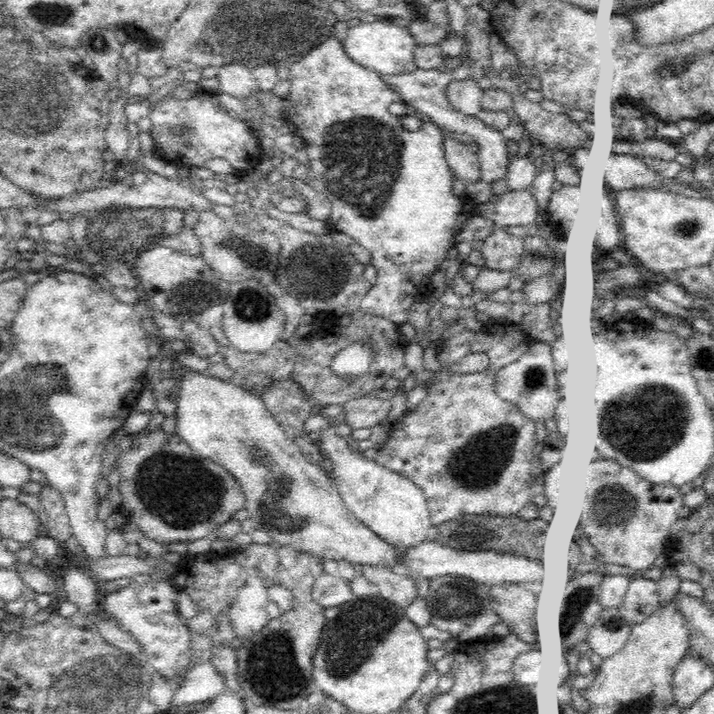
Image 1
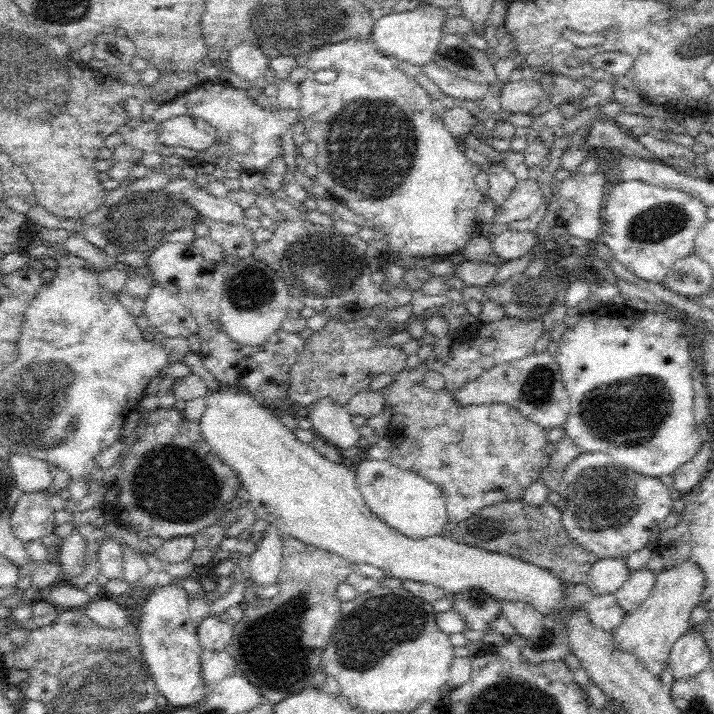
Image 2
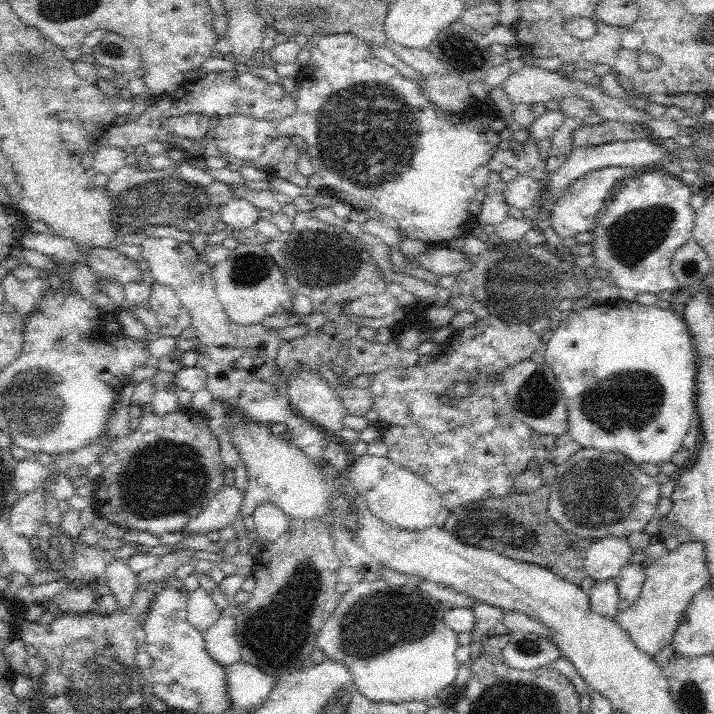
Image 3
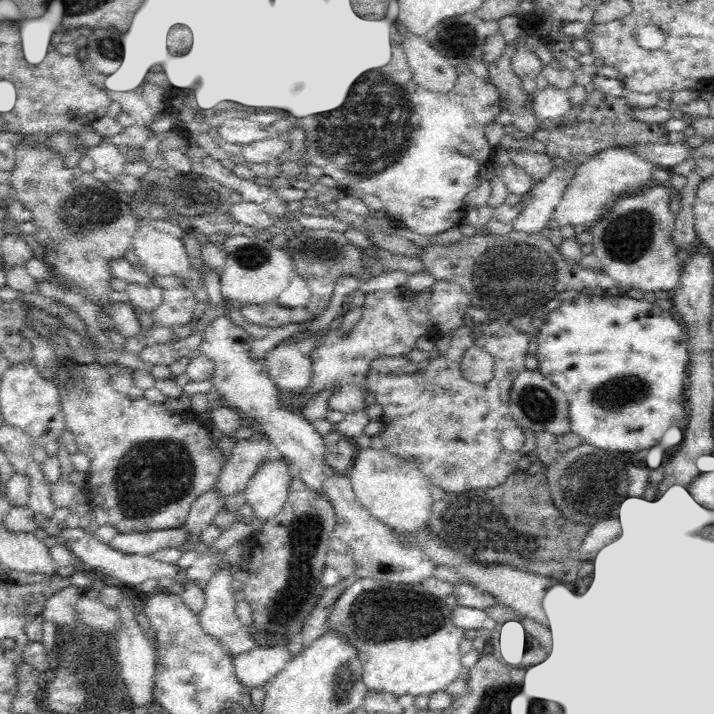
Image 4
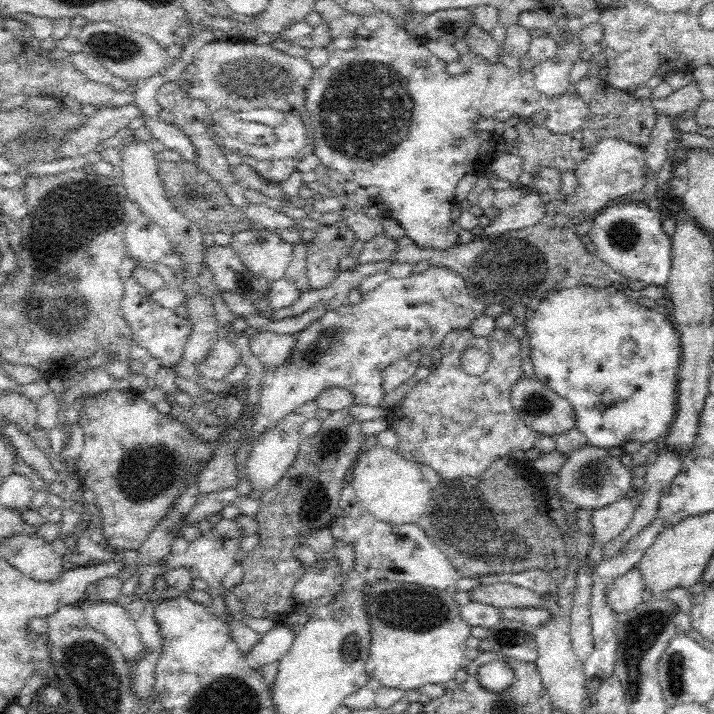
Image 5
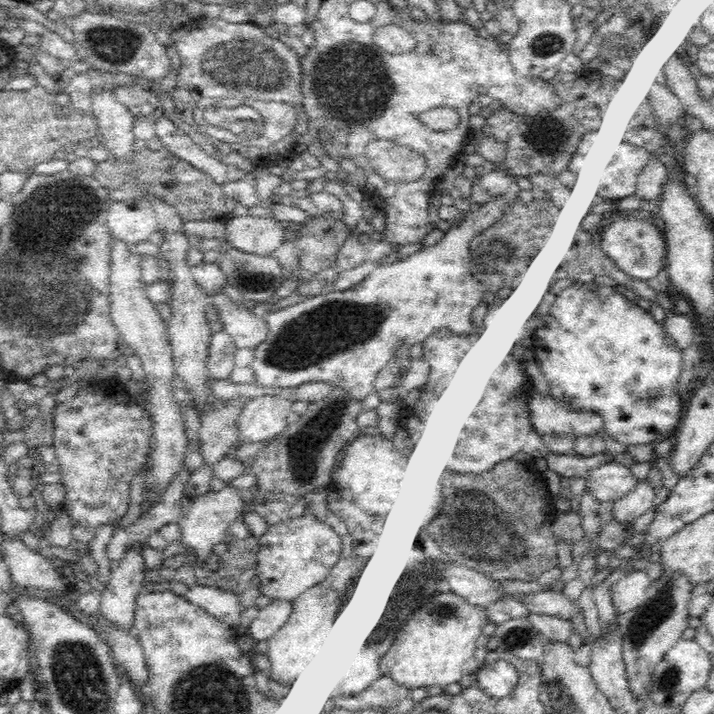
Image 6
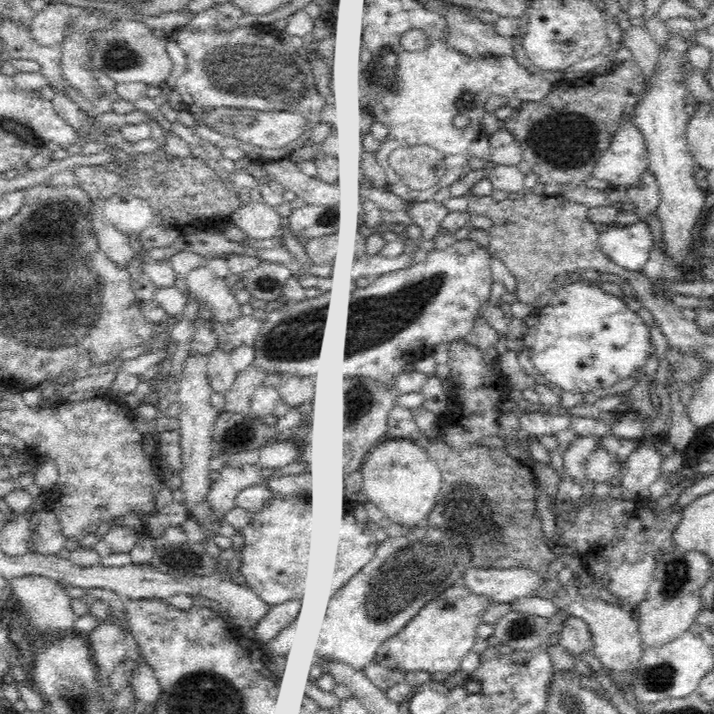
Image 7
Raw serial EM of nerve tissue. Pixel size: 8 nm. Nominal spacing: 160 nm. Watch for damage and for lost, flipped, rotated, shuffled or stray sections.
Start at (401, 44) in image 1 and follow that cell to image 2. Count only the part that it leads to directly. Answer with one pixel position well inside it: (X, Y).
(414, 38)

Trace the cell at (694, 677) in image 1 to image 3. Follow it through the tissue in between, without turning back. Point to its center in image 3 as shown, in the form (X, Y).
(699, 634)

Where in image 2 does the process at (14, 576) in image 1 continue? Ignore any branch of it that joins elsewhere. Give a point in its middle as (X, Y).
(0, 573)

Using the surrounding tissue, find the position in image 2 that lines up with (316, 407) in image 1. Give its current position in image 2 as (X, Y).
(329, 408)

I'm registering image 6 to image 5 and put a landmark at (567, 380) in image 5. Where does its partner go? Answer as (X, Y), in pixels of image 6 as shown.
(583, 389)

